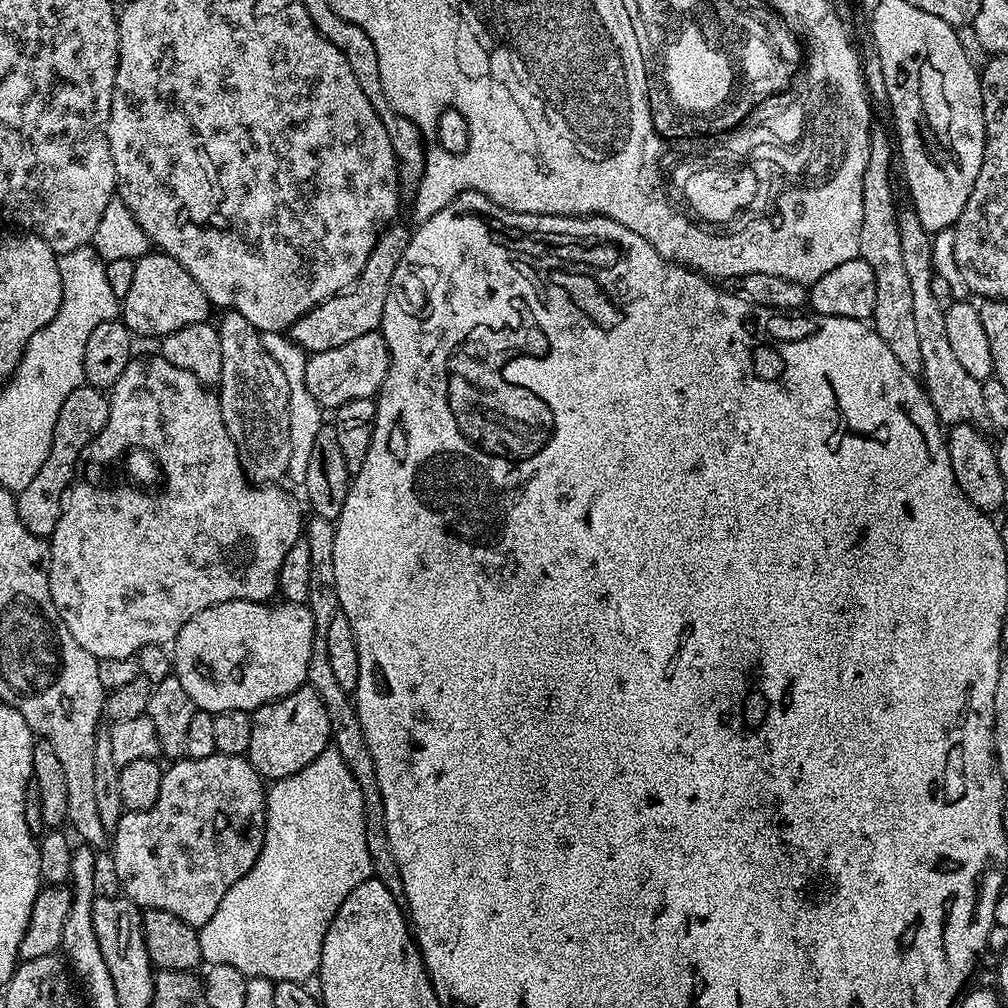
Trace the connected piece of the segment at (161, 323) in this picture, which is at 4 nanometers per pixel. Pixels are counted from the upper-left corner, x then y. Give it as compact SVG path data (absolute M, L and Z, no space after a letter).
M149 250L136 261L130 291L122 301L122 319L133 337L169 336L174 330L182 330L182 326L205 323L209 319L208 311L210 305L206 294L202 294L202 286L186 274L182 262L159 250Z

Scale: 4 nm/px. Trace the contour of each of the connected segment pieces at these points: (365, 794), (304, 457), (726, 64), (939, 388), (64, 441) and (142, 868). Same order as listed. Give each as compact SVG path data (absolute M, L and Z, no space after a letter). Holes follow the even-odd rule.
M313 515L311 519L312 521L309 524L307 521L302 528L302 538L310 546L310 594L307 605L314 618L314 642L310 654L307 687L314 689L318 698L322 698L322 706L326 706L326 718L330 718L330 726L332 727L331 743L342 754L346 766L350 766L350 774L354 774L354 782L358 782L358 786L362 790L364 821L366 822L366 848L370 853L373 877L382 882L382 886L396 900L403 901L402 878L397 863L394 862L393 851L390 850L389 834L386 833L382 794L378 786L378 770L374 770L374 758L370 758L370 750L366 746L366 738L362 734L362 726L356 713L353 697L346 690L342 690L342 686L338 686L338 681L334 679L334 673L330 666L330 658L326 654L326 629L330 626L334 614L340 611L338 594L334 586L334 538L338 534L338 528L333 521L321 516Z
M265 332L262 339L266 354L270 354L274 358L274 362L278 362L282 374L286 374L288 413L290 414L290 462L288 463L287 479L293 480L296 486L300 486L303 485L306 478L306 466L310 466L310 450L314 446L314 438L321 426L326 423L326 412L310 394L310 390L306 390L306 366L309 353L297 346L292 341L291 335L284 332Z
M685 26L666 50L664 86L668 90L669 99L677 109L688 112L708 112L723 106L731 97L736 84L736 70L733 61L719 48L710 52L709 39L703 32L694 27ZM732 63L732 64L731 64Z
M905 207L898 215L898 236L902 238L902 262L910 277L914 290L914 323L918 343L922 350L922 383L941 425L976 424L986 417L986 406L982 406L982 383L970 378L958 363L950 341L946 339L945 305L934 298L930 282L934 275L934 236L918 222L918 214L911 207Z
M81 386L74 390L74 394L70 394L70 398L66 398L66 402L62 402L62 410L58 414L58 422L54 426L54 438L50 442L50 454L46 458L42 470L38 470L38 474L34 474L34 482L30 482L30 486L26 486L26 490L22 490L16 496L16 509L20 520L26 526L26 530L30 530L30 534L45 538L51 537L54 526L58 526L60 509L66 499L66 493L77 479L76 467L79 466L80 460L82 464L82 457L85 455L88 445L100 433L102 426L106 426L107 421L108 397L101 389Z
M216 753L210 758L181 758L164 768L162 794L150 810L124 812L110 836L112 868L120 879L123 895L141 910L170 910L195 929L200 929L218 910L218 902L254 866L264 841L266 784L252 768L247 755Z

